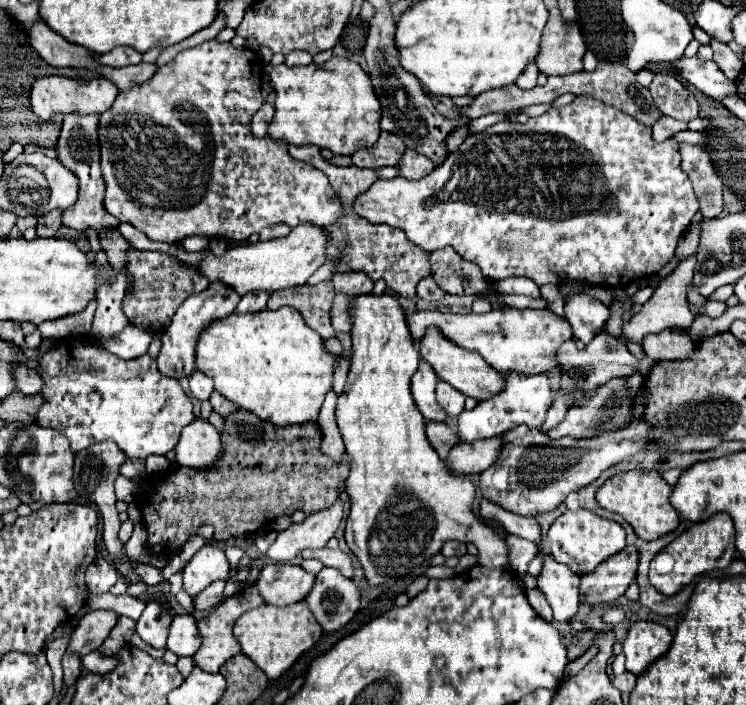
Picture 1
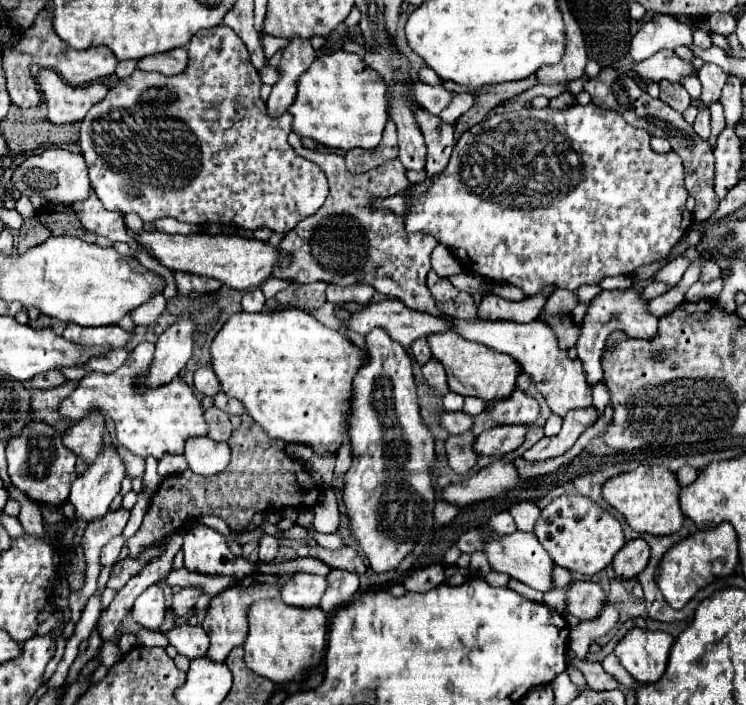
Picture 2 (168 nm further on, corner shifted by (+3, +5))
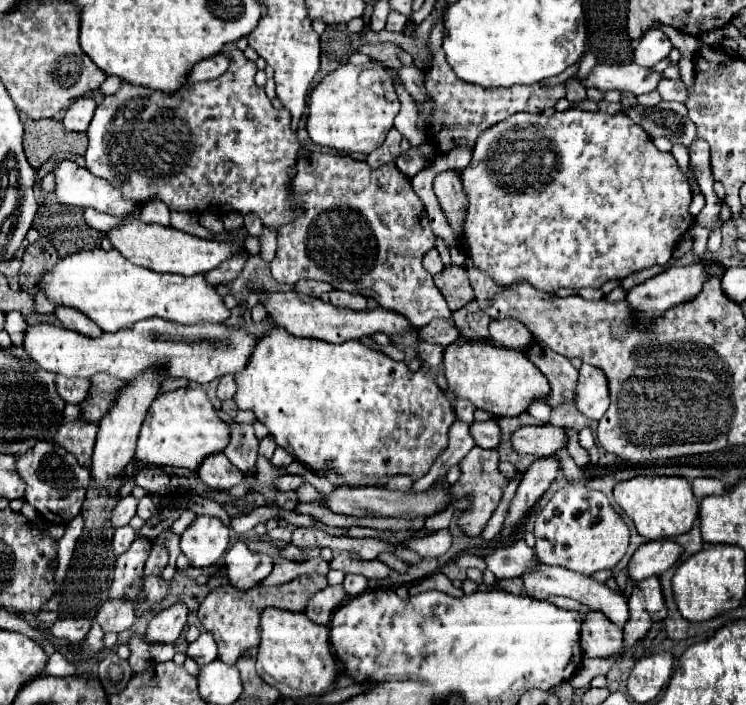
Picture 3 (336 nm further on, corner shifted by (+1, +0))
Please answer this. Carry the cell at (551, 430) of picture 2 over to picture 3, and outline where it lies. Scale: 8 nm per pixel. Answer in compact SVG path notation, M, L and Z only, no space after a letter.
M566 428L568 432L568 454L574 458L574 462L580 466L580 468L586 468L590 464L590 456L588 452L578 444L578 434L572 430L572 428Z

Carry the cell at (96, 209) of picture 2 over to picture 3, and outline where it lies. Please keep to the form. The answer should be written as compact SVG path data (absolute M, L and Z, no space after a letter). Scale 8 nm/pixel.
M86 208L84 218L86 218L86 222L88 222L92 228L96 228L98 232L108 232L108 228L112 228L114 224L120 222L118 218L108 216L108 214L104 214L104 212L98 212L98 210L94 210L94 208Z

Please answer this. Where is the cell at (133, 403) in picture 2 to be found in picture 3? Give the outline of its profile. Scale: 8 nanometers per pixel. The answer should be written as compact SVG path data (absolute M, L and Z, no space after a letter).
M180 388L158 396L150 404L146 422L140 430L136 460L150 466L186 468L196 472L208 456L224 452L228 442L230 428L218 418L208 394L202 388Z

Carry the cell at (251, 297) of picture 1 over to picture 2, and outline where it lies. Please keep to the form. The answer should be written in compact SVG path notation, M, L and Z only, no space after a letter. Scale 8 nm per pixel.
M252 289L242 297L242 309L248 311L248 313L264 311L264 305L266 305L266 297L260 289Z

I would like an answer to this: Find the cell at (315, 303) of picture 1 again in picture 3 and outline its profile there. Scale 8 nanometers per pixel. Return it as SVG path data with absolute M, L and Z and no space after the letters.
M302 280L302 282L298 282L298 284L294 286L294 290L300 292L300 294L320 296L320 294L330 292L330 290L334 290L334 288L332 288L332 284L326 284L326 282L320 282L320 280Z

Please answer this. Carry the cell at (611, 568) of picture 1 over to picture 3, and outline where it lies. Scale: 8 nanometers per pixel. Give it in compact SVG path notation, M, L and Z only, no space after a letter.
M674 538L646 542L634 552L628 564L630 578L640 582L650 576L660 576L670 566L674 566L680 556L682 556L682 546Z

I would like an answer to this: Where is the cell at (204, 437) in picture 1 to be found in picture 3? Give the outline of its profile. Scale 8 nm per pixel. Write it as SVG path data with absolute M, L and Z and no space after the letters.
M224 454L208 456L198 468L198 476L204 484L216 490L230 490L242 480L242 472Z

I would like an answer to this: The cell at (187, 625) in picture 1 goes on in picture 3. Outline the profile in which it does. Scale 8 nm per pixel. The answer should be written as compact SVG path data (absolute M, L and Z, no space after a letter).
M208 632L200 634L198 640L188 646L188 656L190 656L196 664L200 664L200 666L216 660L216 658L218 658L218 648L216 648L214 638L212 638Z

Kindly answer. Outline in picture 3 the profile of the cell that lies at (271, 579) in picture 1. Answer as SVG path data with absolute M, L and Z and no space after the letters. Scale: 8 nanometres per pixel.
M328 586L310 598L306 616L316 624L328 626L330 616L334 614L334 608L340 608L346 600L348 600L348 594L342 586Z

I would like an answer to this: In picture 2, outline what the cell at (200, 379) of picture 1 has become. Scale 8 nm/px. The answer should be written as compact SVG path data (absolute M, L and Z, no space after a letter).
M202 365L196 373L194 373L194 389L202 395L214 397L220 391L220 381L216 379L214 371L210 365Z

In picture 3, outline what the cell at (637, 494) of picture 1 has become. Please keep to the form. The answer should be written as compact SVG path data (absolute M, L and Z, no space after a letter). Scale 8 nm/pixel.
M641 475L636 476L636 478L630 478L626 482L618 482L614 486L614 500L630 516L630 520L634 522L638 534L644 536L646 540L682 536L682 534L686 534L692 528L694 520L698 518L698 500L692 494L690 482L686 478L682 478L682 476Z

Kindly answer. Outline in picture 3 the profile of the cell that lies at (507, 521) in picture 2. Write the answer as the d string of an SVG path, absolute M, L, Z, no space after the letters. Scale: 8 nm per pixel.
M516 540L514 544L494 548L494 552L486 556L486 562L500 580L522 578L526 572L536 570L538 562L534 562L534 556L534 550L524 540Z

